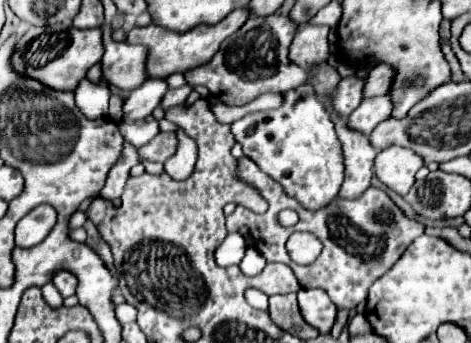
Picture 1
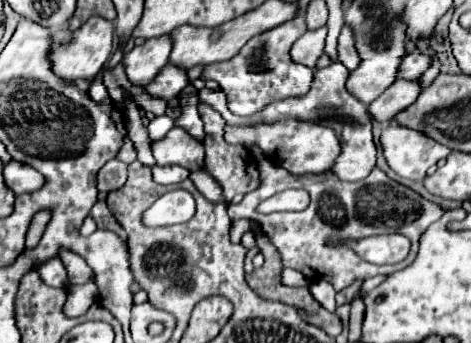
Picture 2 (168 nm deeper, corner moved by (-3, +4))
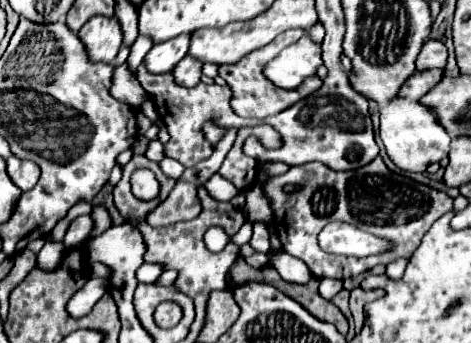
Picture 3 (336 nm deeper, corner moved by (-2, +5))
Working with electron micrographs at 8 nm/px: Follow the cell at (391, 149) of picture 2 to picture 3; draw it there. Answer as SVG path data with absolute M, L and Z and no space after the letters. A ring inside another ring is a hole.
M394 99L380 109L380 139L394 165L412 173L424 173L430 163L444 159L450 145L450 135L438 125L432 111L418 101L408 103L404 99Z

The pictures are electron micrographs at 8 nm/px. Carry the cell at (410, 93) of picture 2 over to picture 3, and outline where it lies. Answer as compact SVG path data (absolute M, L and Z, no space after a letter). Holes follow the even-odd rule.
M442 69L416 71L414 75L410 75L410 79L406 79L406 83L402 85L402 91L398 91L396 97L418 101L422 95L426 95L440 81L440 77L442 77Z

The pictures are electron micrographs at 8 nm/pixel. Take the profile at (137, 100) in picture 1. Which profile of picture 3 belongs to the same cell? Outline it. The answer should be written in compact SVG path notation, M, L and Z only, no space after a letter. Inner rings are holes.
M184 57L178 67L174 67L174 81L182 87L194 87L196 83L200 83L200 77L202 77L202 63L198 59L192 59L192 57Z

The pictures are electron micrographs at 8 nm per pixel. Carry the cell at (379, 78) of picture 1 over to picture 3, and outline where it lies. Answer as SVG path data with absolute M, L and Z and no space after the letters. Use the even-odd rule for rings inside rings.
M428 39L422 45L422 51L420 51L418 59L416 59L416 71L444 67L446 65L446 57L448 57L448 51L446 51L444 43L436 41L436 39Z

